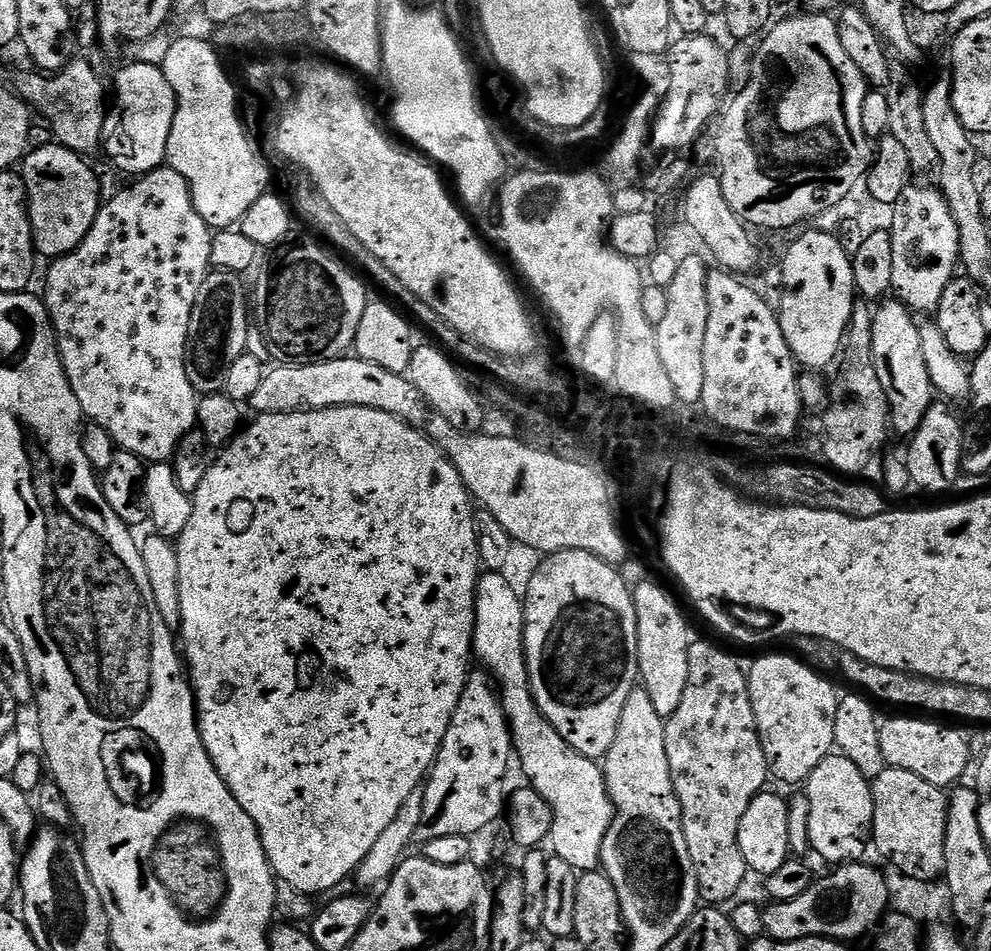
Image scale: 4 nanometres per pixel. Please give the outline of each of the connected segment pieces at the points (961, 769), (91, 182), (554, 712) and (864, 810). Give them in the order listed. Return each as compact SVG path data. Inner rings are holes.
M896 714L893 720L885 719L880 725L882 758L885 765L898 770L910 770L918 778L926 778L930 786L948 790L959 785L968 772L968 763L972 760L972 748L968 740L956 728L947 728L947 723L932 718L915 720L912 714Z
M57 142L49 143L41 148L33 147L25 155L22 177L28 192L28 214L35 251L41 257L55 258L82 246L82 238L90 234L90 226L94 226L98 218L102 197L100 180L92 173L91 166L87 164L89 161Z
M566 550L545 555L544 560L536 568L536 573L528 580L528 593L523 593L524 602L524 653L528 659L528 677L532 683L532 693L540 712L552 723L554 730L562 734L562 738L578 754L599 761L610 750L614 738L618 734L618 722L622 718L622 706L626 706L626 698L638 687L640 667L638 666L638 618L632 601L632 588L613 565L600 560L594 554L582 550Z
M833 754L827 756L823 762L818 765L814 770L814 774L810 774L810 778L806 782L806 791L808 797L810 798L810 842L808 843L809 849L813 853L817 852L824 860L829 860L829 865L839 866L849 862L856 862L861 859L860 856L863 854L867 848L870 848L870 841L872 838L872 819L874 818L874 802L872 801L872 785L870 783L869 777L862 774L862 770L858 770L858 766L854 766L854 762L850 762L850 758L841 756L839 754Z

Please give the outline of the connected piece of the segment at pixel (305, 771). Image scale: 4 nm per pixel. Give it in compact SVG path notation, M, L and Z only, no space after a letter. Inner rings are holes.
M342 406L309 408L306 412L257 415L255 419L256 421L249 428L247 425L237 432L229 444L219 449L210 470L206 473L205 480L202 481L202 486L198 486L198 490L191 493L190 522L186 522L186 530L182 530L182 534L174 544L178 556L178 591L181 598L181 624L178 636L182 641L182 660L186 665L186 675L191 683L192 692L196 695L196 723L200 726L200 737L218 774L223 778L230 794L234 794L238 806L242 806L242 810L250 814L250 818L260 831L273 873L288 882L294 890L315 894L314 892L328 892L331 888L338 887L347 876L349 879L355 873L357 866L366 858L366 854L370 854L370 846L374 846L382 830L386 830L386 826L394 822L406 798L410 798L410 794L425 783L432 765L436 763L436 756L440 753L440 747L446 738L446 730L450 726L450 718L462 698L470 675L468 659L471 661L474 656L472 635L476 625L476 587L482 575L478 546L480 533L476 531L477 513L472 512L473 498L468 493L468 487L465 486L452 459L420 429L406 423L402 418L394 414L386 414L386 410L370 410L366 406Z

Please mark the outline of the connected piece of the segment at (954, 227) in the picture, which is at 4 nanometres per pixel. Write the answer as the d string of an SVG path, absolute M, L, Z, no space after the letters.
M913 182L908 185L906 190L902 190L902 194L896 199L895 204L891 205L890 212L892 212L892 225L890 225L890 231L892 234L892 241L894 242L894 278L892 279L892 292L895 299L900 303L905 304L913 313L916 314L932 314L935 313L937 307L942 302L942 294L946 290L946 286L958 272L958 265L960 264L960 243L958 242L958 225L954 222L954 214L950 212L950 206L944 193L940 191L939 187L932 186L927 188L924 184L919 182Z

